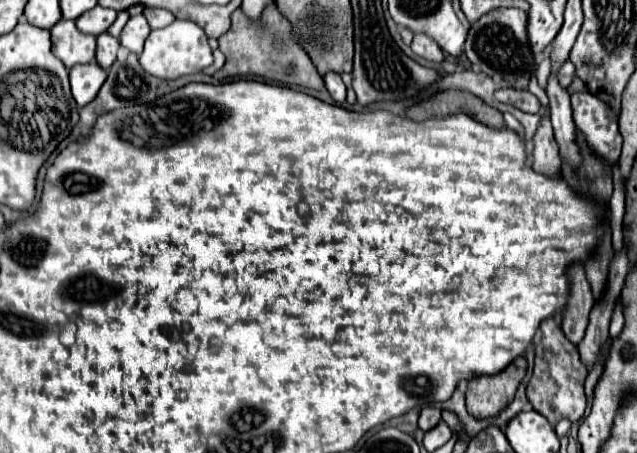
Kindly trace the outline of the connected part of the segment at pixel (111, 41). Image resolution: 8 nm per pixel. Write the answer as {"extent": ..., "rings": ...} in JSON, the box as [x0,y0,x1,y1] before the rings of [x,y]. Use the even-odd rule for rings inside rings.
{"extent":[97,32,119,70],"rings":[[[103,32],[103,34],[97,36],[97,64],[101,68],[107,70],[115,62],[117,50],[119,50],[119,40],[117,38],[113,38],[107,32]]]}

